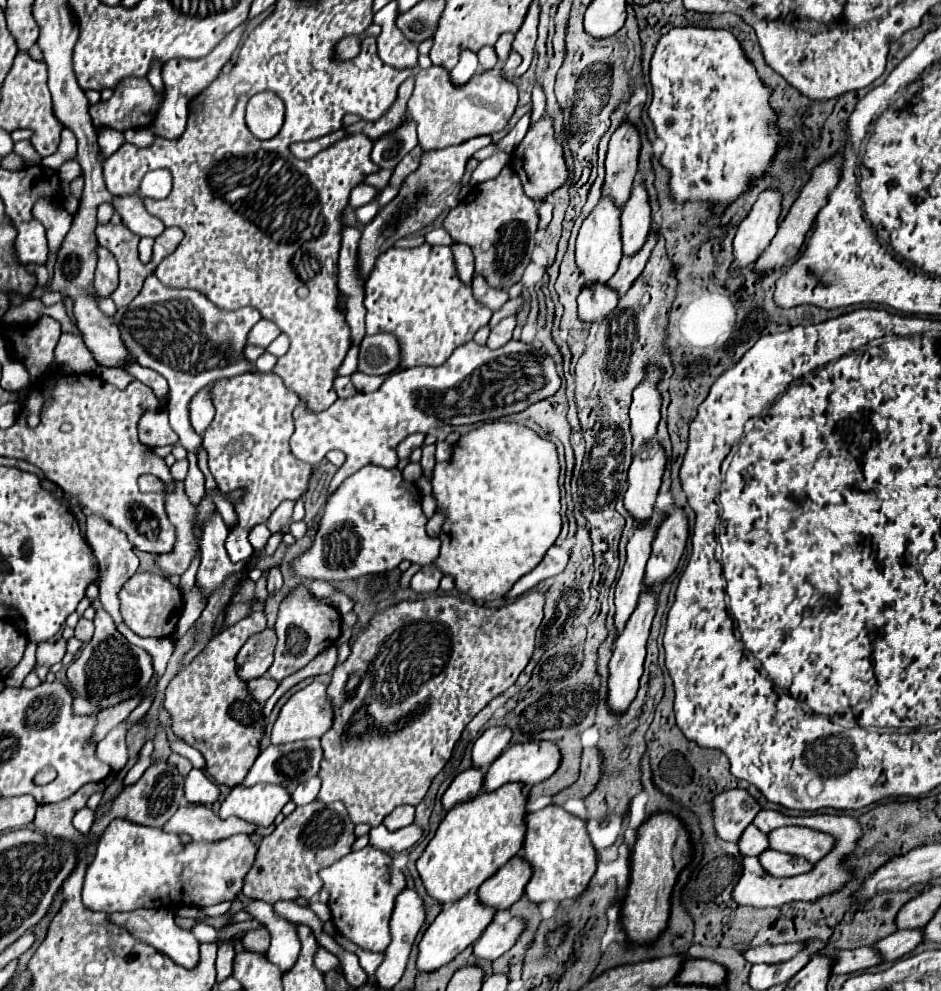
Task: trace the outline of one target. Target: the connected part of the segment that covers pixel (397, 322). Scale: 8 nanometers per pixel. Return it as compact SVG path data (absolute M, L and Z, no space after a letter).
M422 244L418 248L392 248L390 256L376 260L372 274L378 276L366 280L368 334L396 334L402 346L400 368L440 366L452 350L472 340L476 330L490 322L492 310L480 306L472 294L472 286L458 278L448 246Z

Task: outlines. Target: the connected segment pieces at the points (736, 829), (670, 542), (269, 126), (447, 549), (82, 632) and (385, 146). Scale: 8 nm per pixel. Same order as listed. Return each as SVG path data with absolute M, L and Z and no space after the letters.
M726 790L714 798L714 826L722 840L738 842L740 834L762 810L748 790Z
M674 508L670 516L662 522L654 538L652 556L648 560L646 578L644 578L646 588L660 590L660 584L678 566L678 560L686 548L686 542L688 542L688 518L684 510Z
M272 91L254 95L246 106L246 124L253 135L260 140L268 140L277 135L284 117L284 103Z
M484 422L480 428L464 434L452 458L436 462L432 492L438 502L438 510L448 514L440 540L440 556L436 566L454 576L456 588L476 602L488 602L504 598L504 594L532 570L556 542L562 520L560 520L560 464L556 444L540 438L534 430L516 422Z
M80 618L80 622L78 622L78 626L76 626L76 638L78 640L82 640L82 642L88 642L90 638L92 638L92 634L94 634L94 624L92 624L92 620L86 620L86 618Z
M410 116L392 132L378 138L372 148L372 162L380 168L394 168L418 144L416 122Z

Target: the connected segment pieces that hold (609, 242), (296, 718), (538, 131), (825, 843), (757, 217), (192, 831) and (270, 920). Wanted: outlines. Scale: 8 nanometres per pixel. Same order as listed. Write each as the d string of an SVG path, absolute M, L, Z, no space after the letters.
M602 194L596 208L588 214L584 224L580 226L578 240L576 240L576 264L578 264L586 284L608 282L614 276L614 272L618 270L618 264L622 260L620 214L622 214L622 206L616 206L606 194Z
M312 682L292 694L272 728L272 744L320 738L332 726L332 702L322 682Z
M550 116L540 118L538 122L534 122L528 130L528 134L522 138L522 142L518 144L518 150L522 152L522 156L514 156L512 160L518 160L518 164L514 168L518 168L520 180L522 180L522 188L524 194L536 202L544 202L552 192L556 192L560 186L564 186L570 178L568 166L564 162L564 150L562 144L556 140L554 136L554 120Z
M796 826L778 828L768 836L770 836L770 848L806 858L812 864L816 864L826 854L830 854L836 844L836 838L832 834L810 828L796 828Z
M776 188L764 190L754 202L750 214L740 222L734 238L734 266L754 262L772 242L778 230L778 216L782 210L782 192Z
M186 804L180 806L178 812L168 820L168 824L164 826L166 832L174 832L174 834L188 834L194 842L202 842L202 840L222 840L234 834L256 834L258 836L268 836L272 834L276 826L252 826L252 822L242 822L242 818L226 818L222 820L220 816L216 816L208 806L202 804Z
M254 900L252 904L246 906L248 912L254 914L258 922L268 926L268 932L272 936L270 950L266 952L266 958L276 964L282 972L288 972L300 954L300 938L296 934L296 926L288 922L286 918L278 916L272 908L272 904Z

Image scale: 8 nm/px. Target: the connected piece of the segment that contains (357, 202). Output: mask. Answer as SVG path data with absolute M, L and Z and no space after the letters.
M360 184L360 186L356 186L356 188L352 190L352 194L350 194L350 206L352 206L352 208L360 208L360 206L372 202L372 200L376 198L376 194L378 194L376 188L372 188L372 186L368 186L368 184Z

